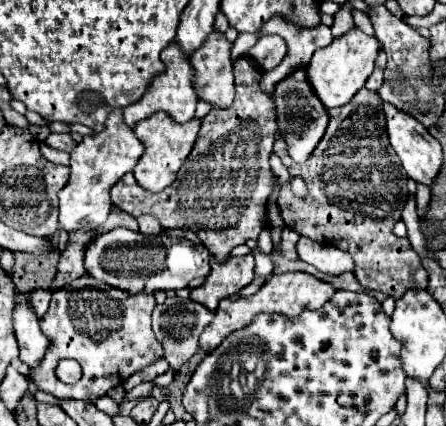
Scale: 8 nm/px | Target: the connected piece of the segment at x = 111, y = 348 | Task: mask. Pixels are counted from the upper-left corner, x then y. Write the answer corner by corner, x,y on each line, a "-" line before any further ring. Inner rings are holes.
87,274
77,282
55,290
51,306
41,320
41,332
51,344
41,366
31,370
31,380
39,390
57,398
95,402
111,388
123,384
123,380
131,374
163,358
163,348
159,348
159,340
155,340
151,330
153,308
153,294
141,292
137,296
129,296
127,292
107,284
95,284
95,280
-
63,358
73,358
81,364
83,376
79,382
63,384
55,376
55,368

